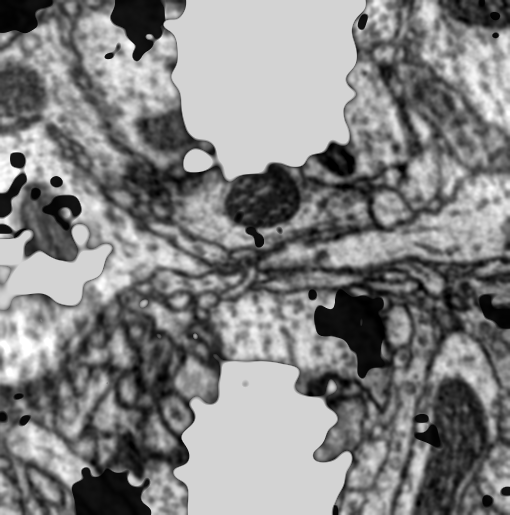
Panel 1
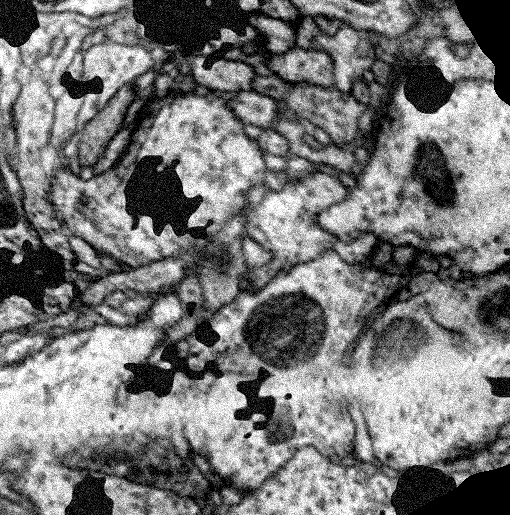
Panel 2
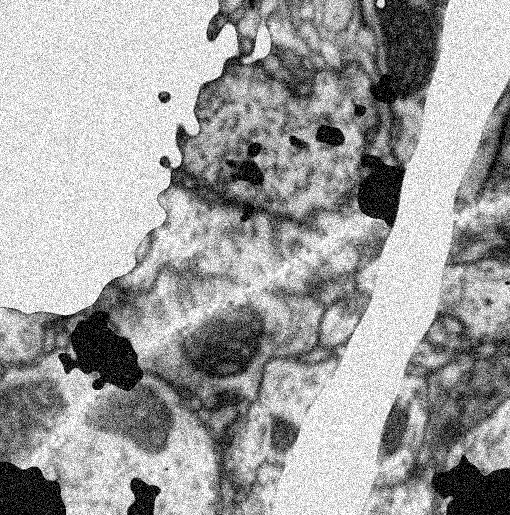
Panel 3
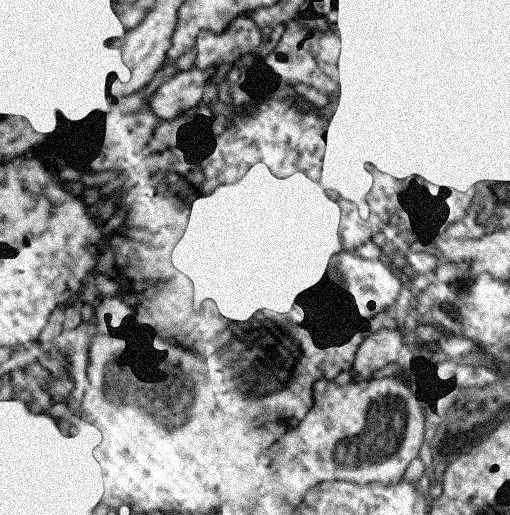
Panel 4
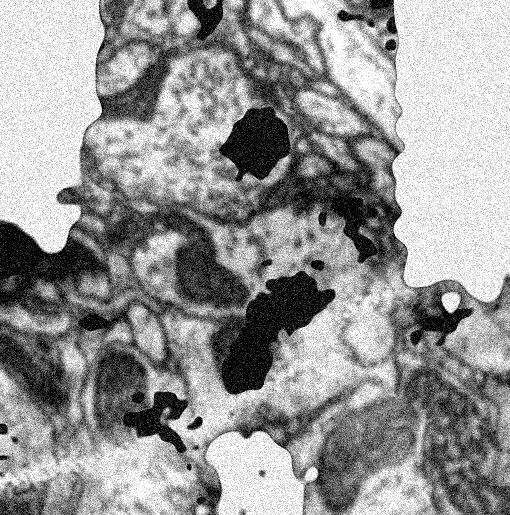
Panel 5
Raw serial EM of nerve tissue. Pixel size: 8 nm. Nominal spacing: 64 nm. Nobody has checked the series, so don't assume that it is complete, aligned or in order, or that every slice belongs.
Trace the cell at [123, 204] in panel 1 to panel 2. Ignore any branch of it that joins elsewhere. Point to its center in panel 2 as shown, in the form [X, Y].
[404, 254]

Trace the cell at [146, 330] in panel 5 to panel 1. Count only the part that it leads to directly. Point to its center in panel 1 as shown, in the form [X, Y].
[389, 208]

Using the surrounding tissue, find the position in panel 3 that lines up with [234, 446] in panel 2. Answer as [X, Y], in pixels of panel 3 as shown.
[396, 435]

